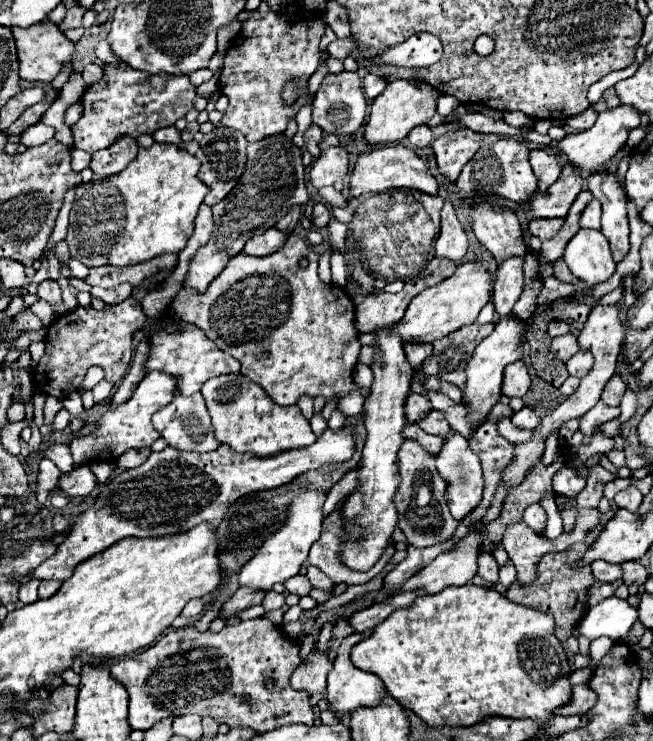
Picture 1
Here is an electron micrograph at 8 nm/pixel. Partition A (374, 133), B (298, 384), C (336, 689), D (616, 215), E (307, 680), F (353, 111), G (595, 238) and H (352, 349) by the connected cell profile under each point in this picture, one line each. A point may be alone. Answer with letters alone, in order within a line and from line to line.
A
B H
C
D
E
F
G

